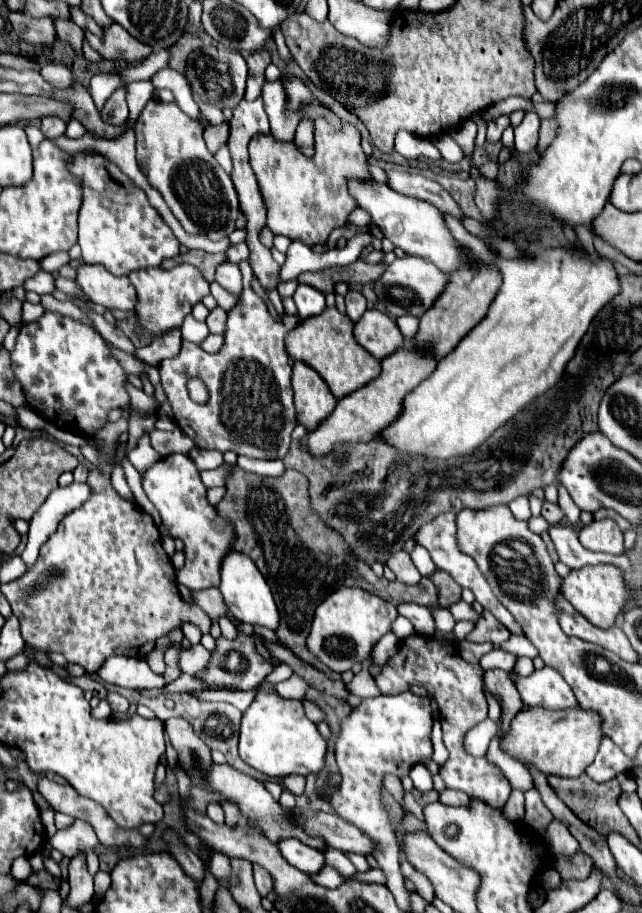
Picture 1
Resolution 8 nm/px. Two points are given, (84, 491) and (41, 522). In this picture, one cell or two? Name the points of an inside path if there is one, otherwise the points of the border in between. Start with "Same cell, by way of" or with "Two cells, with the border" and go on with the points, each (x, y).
Same cell, by way of (62, 500)

